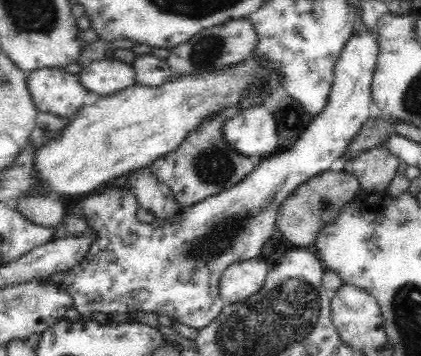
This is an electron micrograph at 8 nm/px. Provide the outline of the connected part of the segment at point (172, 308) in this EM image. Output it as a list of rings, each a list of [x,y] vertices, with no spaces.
[[[366,27],[361,34],[354,32],[337,59],[333,72],[333,88],[327,106],[319,115],[314,116],[297,141],[281,155],[277,157],[273,155],[261,161],[243,181],[203,201],[185,206],[181,213],[175,213],[173,217],[155,218],[149,224],[141,223],[137,220],[139,207],[137,198],[125,188],[107,188],[103,193],[86,196],[76,204],[73,203],[66,214],[71,211],[75,215],[80,213],[85,217],[88,227],[94,229],[96,233],[85,257],[67,270],[62,282],[73,298],[73,307],[80,313],[79,319],[88,322],[95,312],[107,314],[119,312],[130,315],[136,311],[168,315],[183,325],[197,329],[209,325],[225,307],[220,298],[221,274],[228,265],[256,258],[261,253],[263,243],[275,232],[278,209],[284,199],[303,182],[338,166],[349,142],[369,119],[369,106],[372,104],[370,90],[378,53],[379,34],[375,27],[371,30],[367,30]]]

